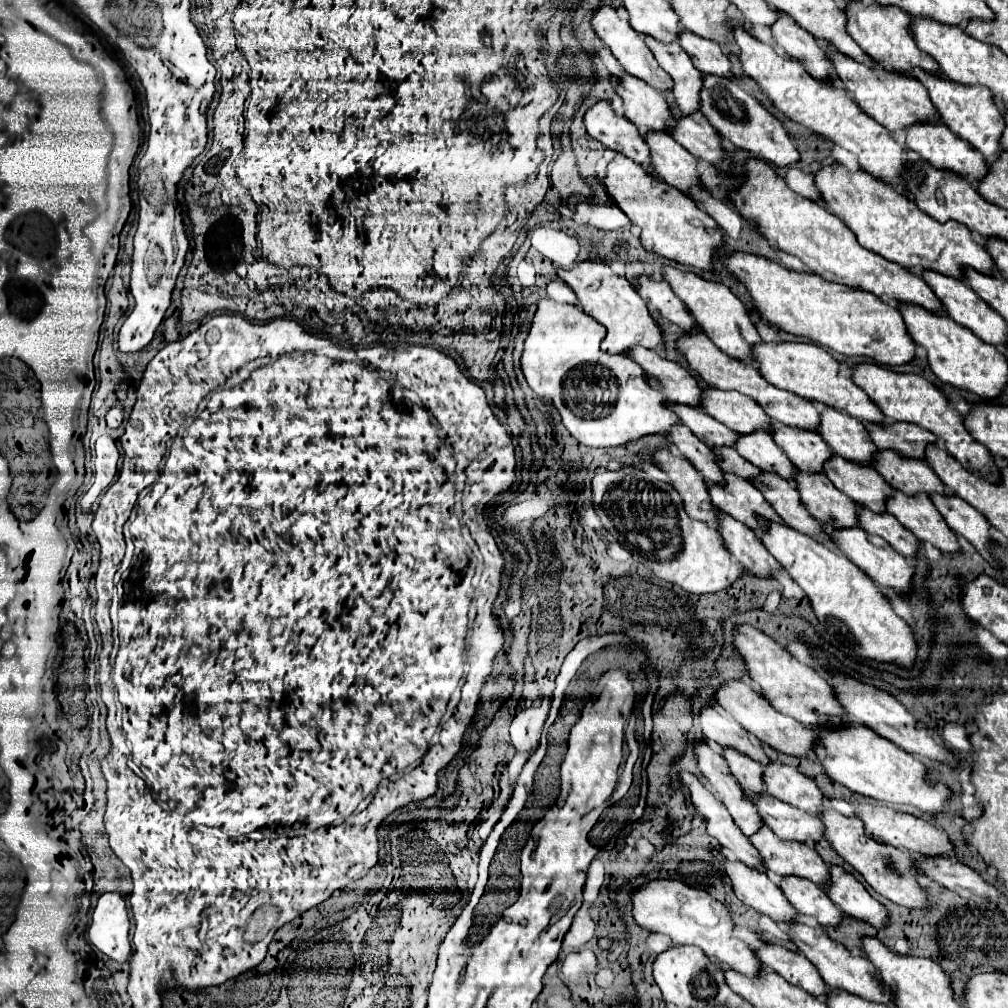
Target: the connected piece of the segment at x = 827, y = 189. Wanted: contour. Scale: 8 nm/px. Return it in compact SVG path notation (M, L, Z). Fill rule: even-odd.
M838 165L838 169L822 167L816 173L816 185L822 191L826 207L844 219L862 247L910 269L914 275L922 277L924 271L936 271L954 279L964 279L968 267L984 275L994 275L990 253L984 245L974 241L966 227L954 221L940 223L932 219L918 209L912 199L894 191L894 187L886 187L886 183L870 179L864 171L848 173L844 165Z

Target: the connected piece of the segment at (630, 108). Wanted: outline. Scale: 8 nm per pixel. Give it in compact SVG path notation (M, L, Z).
M626 73L618 81L616 91L624 101L626 119L642 133L668 131L676 127L676 117L672 115L666 97L652 87L646 87L642 79L634 79L634 75Z

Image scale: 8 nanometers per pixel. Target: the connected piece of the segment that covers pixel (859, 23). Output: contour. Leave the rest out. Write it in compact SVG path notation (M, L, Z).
M846 3L846 17L848 33L852 35L852 39L858 41L858 45L886 71L902 71L904 75L912 75L912 69L920 67L926 73L942 75L940 65L930 55L920 51L914 37L910 37L910 15L906 15L902 9L880 7L876 3L870 7L866 7L864 3Z

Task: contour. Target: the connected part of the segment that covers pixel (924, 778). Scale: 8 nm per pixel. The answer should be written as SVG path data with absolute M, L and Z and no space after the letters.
M850 723L846 731L824 731L818 747L814 747L814 755L826 769L828 777L858 795L866 795L884 803L914 805L924 815L932 817L948 811L948 803L952 799L950 787L928 781L928 765L922 759L902 751L880 735L874 735L874 731L866 727Z

